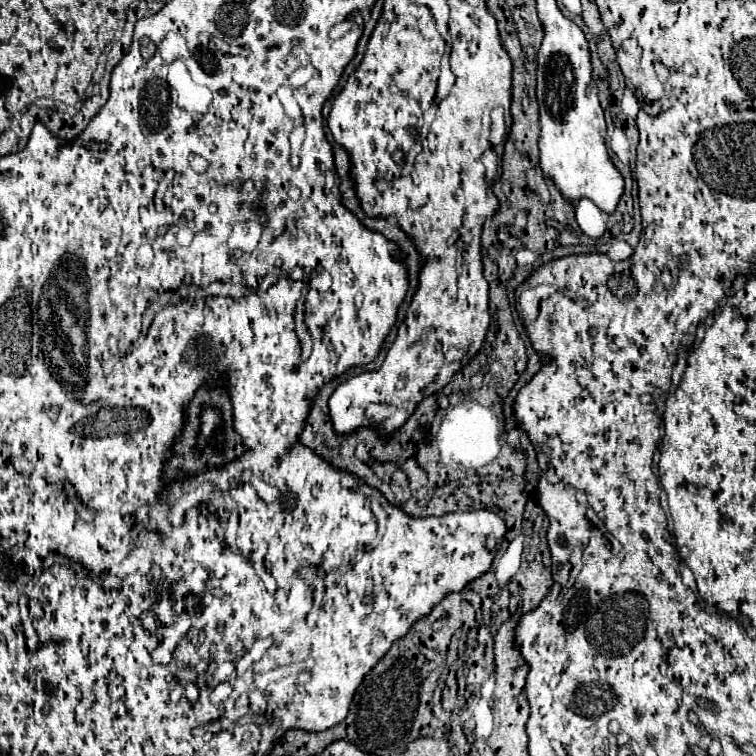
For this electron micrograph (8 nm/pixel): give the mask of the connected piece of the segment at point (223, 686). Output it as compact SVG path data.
M228 681L218 684L210 695L210 701L220 703L226 700L232 692L232 686Z

